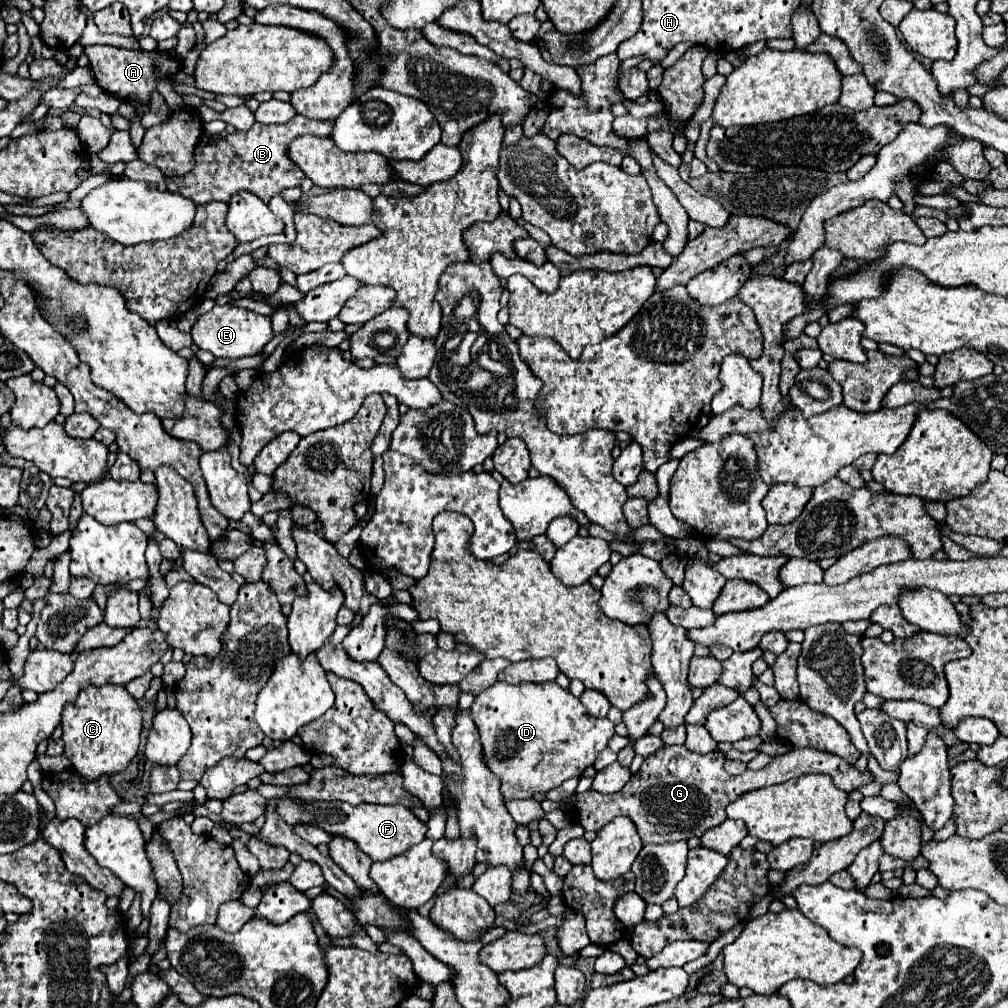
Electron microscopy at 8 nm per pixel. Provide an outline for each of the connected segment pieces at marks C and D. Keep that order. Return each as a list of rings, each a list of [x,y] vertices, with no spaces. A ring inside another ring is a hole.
[[[88,685],[62,711],[62,741],[64,753],[70,757],[74,769],[84,779],[92,781],[100,775],[112,775],[126,769],[130,759],[138,753],[142,733],[142,709],[126,693],[122,685]]]
[[[496,681],[474,699],[470,715],[480,733],[486,767],[500,779],[500,791],[506,801],[530,799],[536,793],[548,793],[570,777],[582,777],[584,769],[596,761],[600,751],[606,749],[610,737],[614,735],[614,723],[610,719],[592,717],[584,709],[580,699],[562,689],[556,681],[548,681],[542,685],[510,685],[506,681]]]

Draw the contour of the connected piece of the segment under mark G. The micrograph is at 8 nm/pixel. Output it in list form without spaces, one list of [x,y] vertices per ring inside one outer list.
[[[680,745],[662,747],[644,759],[640,771],[630,777],[622,791],[602,795],[590,789],[582,793],[580,803],[576,805],[578,823],[586,831],[600,831],[604,825],[608,825],[608,821],[624,815],[630,817],[638,827],[642,843],[668,843],[680,839],[688,841],[690,837],[700,837],[704,831],[726,821],[726,807],[740,795],[754,789],[778,785],[806,773],[826,773],[834,779],[836,787],[846,793],[872,781],[870,773],[860,773],[854,765],[848,765],[840,757],[816,749],[792,749],[786,755],[774,757],[764,769],[744,771],[736,777],[724,771],[724,761],[726,757],[720,751],[698,755]]]

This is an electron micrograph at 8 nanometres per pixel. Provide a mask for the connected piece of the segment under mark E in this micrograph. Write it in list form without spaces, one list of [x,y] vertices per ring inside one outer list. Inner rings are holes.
[[[214,305],[212,311],[198,317],[192,327],[192,339],[200,349],[214,353],[214,357],[246,357],[256,355],[274,337],[270,317],[242,309],[236,305]]]

